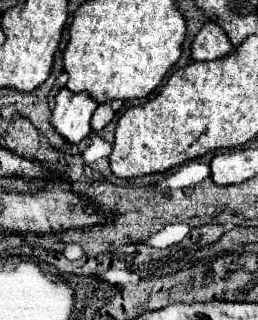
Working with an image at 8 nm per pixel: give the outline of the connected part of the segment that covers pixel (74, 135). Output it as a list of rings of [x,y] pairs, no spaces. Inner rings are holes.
[[[62,88],[56,96],[56,106],[50,116],[50,124],[56,132],[70,144],[84,140],[90,128],[90,116],[98,104],[86,94],[74,94],[68,88]]]

